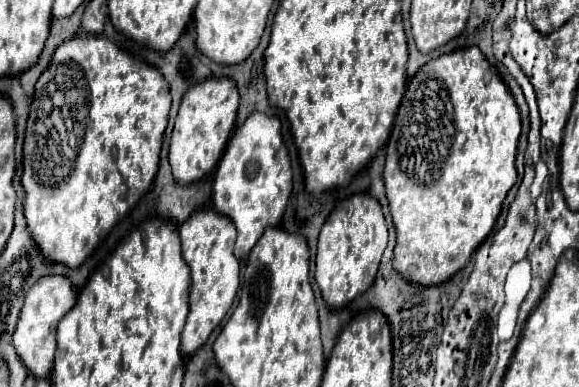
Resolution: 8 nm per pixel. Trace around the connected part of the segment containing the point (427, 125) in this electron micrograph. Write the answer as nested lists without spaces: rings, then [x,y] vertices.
[[[467,47],[467,49],[451,51],[447,55],[439,55],[437,59],[425,63],[419,69],[419,73],[411,79],[411,83],[407,85],[407,91],[403,95],[401,107],[397,111],[391,137],[387,141],[387,161],[385,161],[385,169],[383,169],[383,181],[385,181],[389,211],[391,211],[391,217],[393,217],[393,223],[395,223],[395,231],[397,231],[397,245],[395,245],[395,253],[393,253],[393,269],[397,273],[401,273],[403,279],[409,279],[409,283],[429,285],[429,287],[431,285],[441,285],[467,265],[471,253],[479,247],[479,243],[491,233],[493,225],[497,223],[497,217],[501,213],[501,203],[503,203],[507,191],[513,187],[513,183],[517,179],[515,155],[517,155],[519,133],[521,133],[521,115],[519,115],[517,105],[515,105],[515,99],[509,93],[507,85],[501,81],[499,71],[485,61],[479,47]]]

